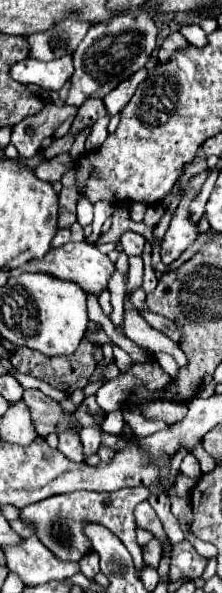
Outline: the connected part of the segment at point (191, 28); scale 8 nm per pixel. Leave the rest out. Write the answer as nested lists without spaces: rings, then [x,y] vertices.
[[[184,25],[180,31],[182,31],[182,35],[190,43],[194,43],[194,45],[206,45],[206,33],[202,31],[200,25]]]

